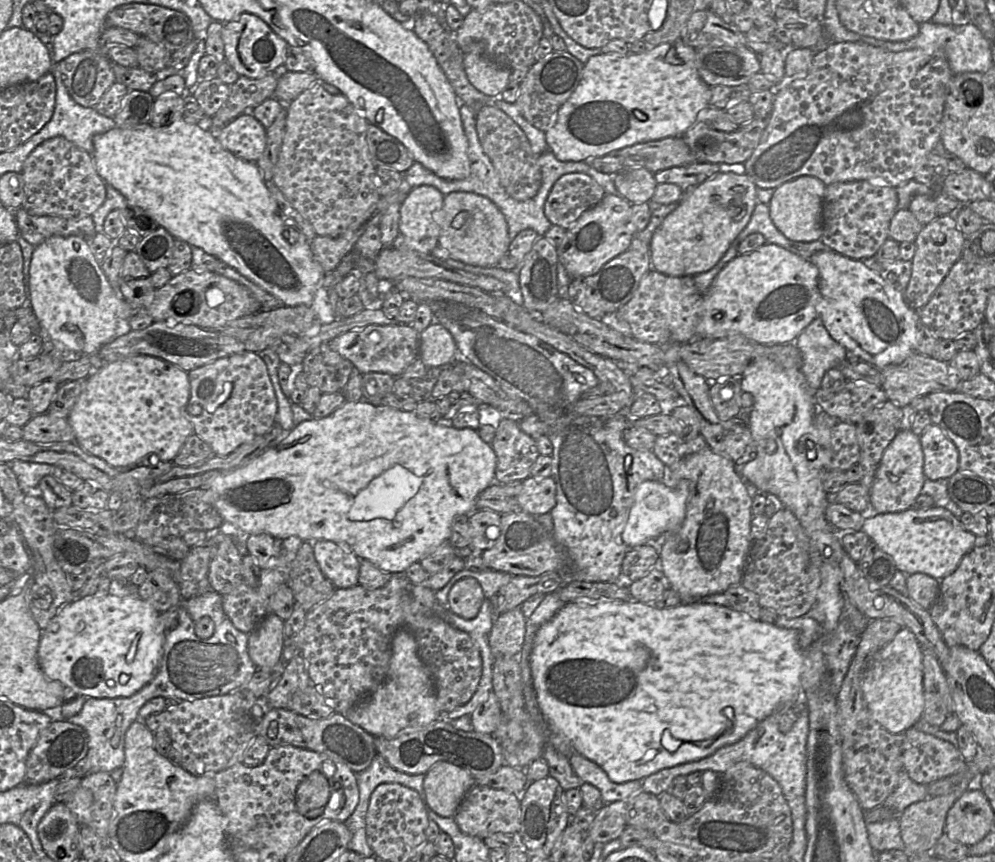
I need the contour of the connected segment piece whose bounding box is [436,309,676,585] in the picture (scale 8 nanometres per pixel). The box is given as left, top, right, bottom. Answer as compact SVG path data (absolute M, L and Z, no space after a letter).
M438 309L436 310L436 321L444 326L453 336L457 346L458 355L461 359L467 360L492 376L501 388L511 397L524 400L532 408L533 414L540 420L545 422L549 426L549 439L553 445L552 452L552 478L556 483L556 506L551 510L551 515L554 523L554 537L557 542L563 547L570 562L570 575L566 577L565 583L572 581L586 581L586 582L607 582L607 583L619 583L619 577L622 574L622 562L626 553L631 550L622 540L622 532L625 528L627 520L629 518L630 510L634 504L634 494L636 488L645 481L659 481L664 482L668 486L676 486L676 484L669 480L668 472L666 475L667 467L664 463L653 453L652 450L636 450L629 447L623 438L624 431L626 430L626 421L635 418L629 417L629 409L619 411L616 416L609 419L597 419L588 416L581 416L575 413L574 405L581 398L581 395L597 386L600 383L598 377L594 372L583 365L579 364L567 354L562 353L545 343L534 335L520 332L516 329L509 327L504 322L501 322L491 316L484 313L474 311L464 317L454 319L445 316Z

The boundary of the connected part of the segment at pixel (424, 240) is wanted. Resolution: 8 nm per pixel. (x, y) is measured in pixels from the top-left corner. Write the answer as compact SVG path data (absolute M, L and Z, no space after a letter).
M433 186L412 188L400 207L399 233L408 247L432 253L438 246L443 202L444 195Z

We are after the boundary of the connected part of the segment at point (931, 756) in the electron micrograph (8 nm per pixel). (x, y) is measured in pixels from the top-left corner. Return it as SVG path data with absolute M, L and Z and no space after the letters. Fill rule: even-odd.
M914 726L904 733L907 748L903 753L903 767L914 782L929 785L966 766L964 756L952 743Z

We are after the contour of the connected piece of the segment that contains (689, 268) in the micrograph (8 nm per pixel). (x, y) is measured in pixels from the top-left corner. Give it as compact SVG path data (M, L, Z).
M741 168L722 171L683 192L677 208L655 230L649 244L651 268L667 276L694 276L710 270L747 226L755 209L757 187Z

